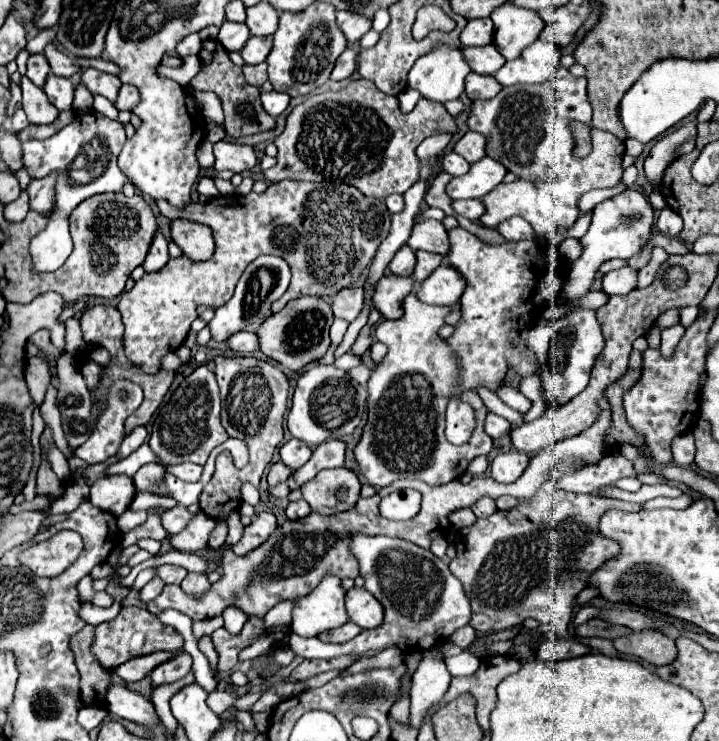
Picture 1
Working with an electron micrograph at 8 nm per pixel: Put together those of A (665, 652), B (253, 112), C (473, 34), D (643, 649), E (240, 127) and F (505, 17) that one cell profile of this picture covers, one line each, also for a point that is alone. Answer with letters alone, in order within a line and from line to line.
A D
B E
C
F

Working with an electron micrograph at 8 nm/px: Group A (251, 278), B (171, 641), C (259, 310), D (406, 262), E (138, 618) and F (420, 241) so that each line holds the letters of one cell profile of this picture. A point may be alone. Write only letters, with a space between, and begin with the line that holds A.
A C
B E
D
F

